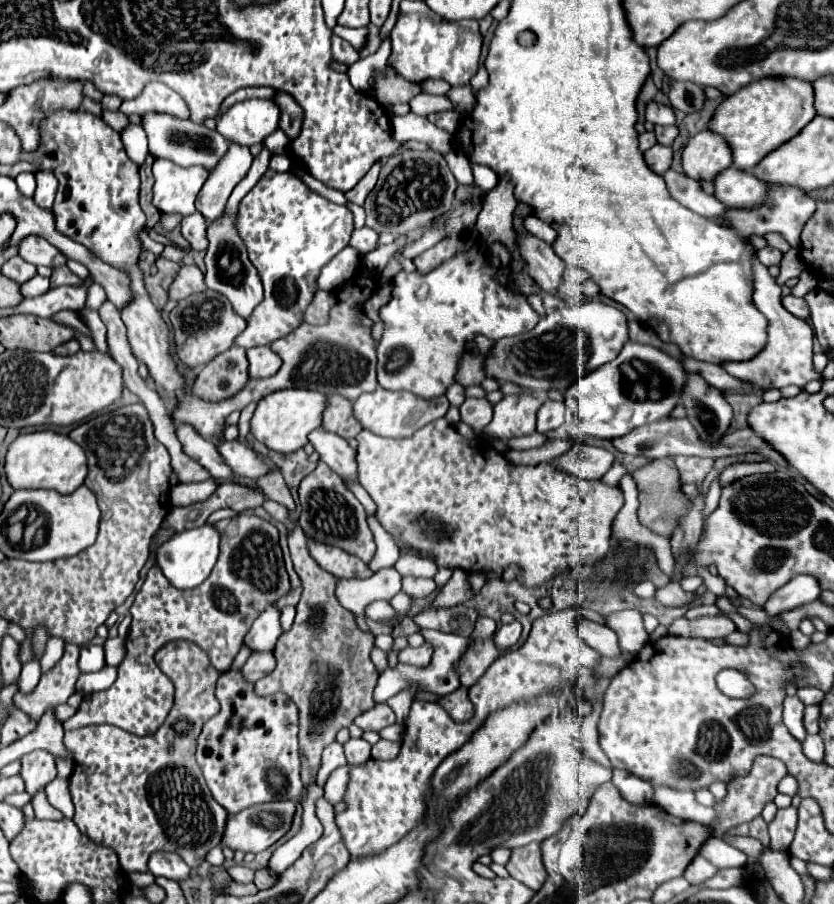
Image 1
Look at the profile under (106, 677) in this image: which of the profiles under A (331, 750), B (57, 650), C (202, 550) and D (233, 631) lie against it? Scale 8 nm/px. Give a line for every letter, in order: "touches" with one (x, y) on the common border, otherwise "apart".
A: apart
B: apart
C: apart
D: touches (108, 687)

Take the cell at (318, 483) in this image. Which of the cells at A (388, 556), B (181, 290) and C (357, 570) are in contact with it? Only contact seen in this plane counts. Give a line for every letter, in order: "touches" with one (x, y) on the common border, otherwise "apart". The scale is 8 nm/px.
A: touches (375, 538)
B: apart
C: touches (339, 549)

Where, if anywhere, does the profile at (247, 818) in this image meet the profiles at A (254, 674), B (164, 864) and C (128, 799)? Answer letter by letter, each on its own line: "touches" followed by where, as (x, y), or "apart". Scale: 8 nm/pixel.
A: apart
B: apart
C: touches (223, 829)

